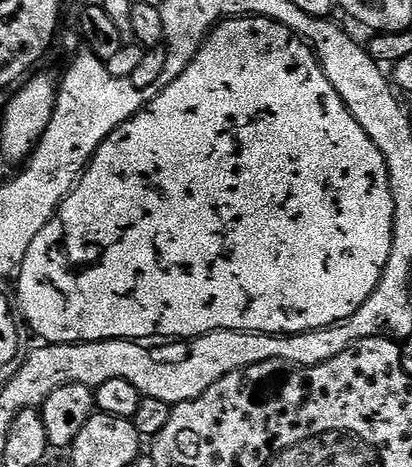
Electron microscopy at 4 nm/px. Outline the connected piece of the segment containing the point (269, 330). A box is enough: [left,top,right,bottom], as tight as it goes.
[18,16,394,344]

